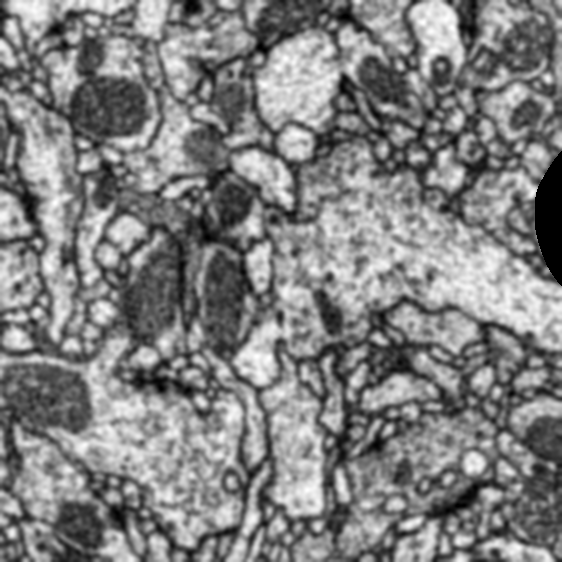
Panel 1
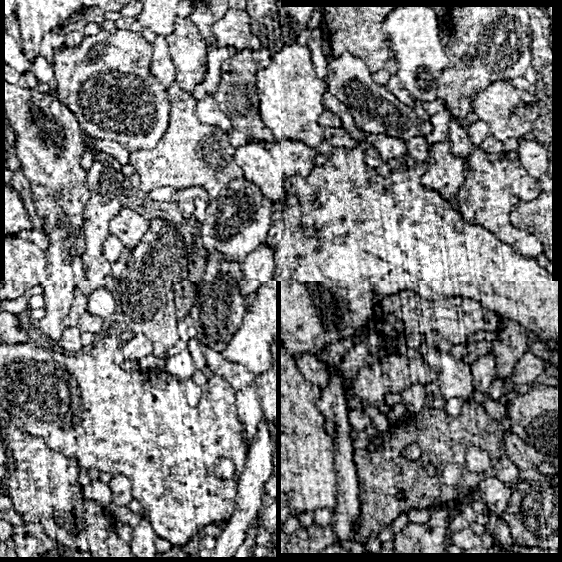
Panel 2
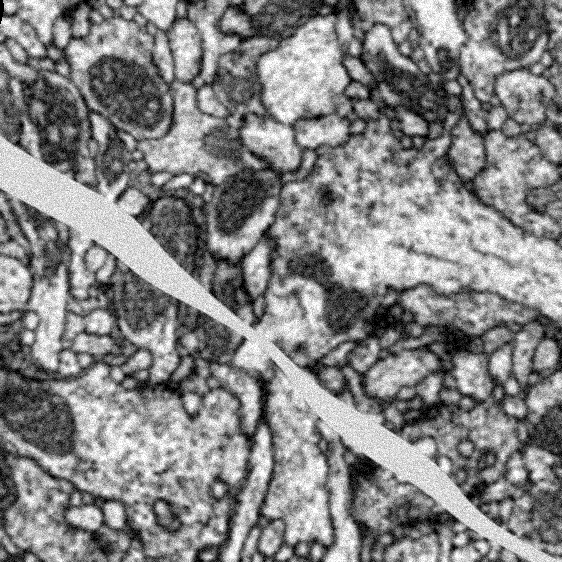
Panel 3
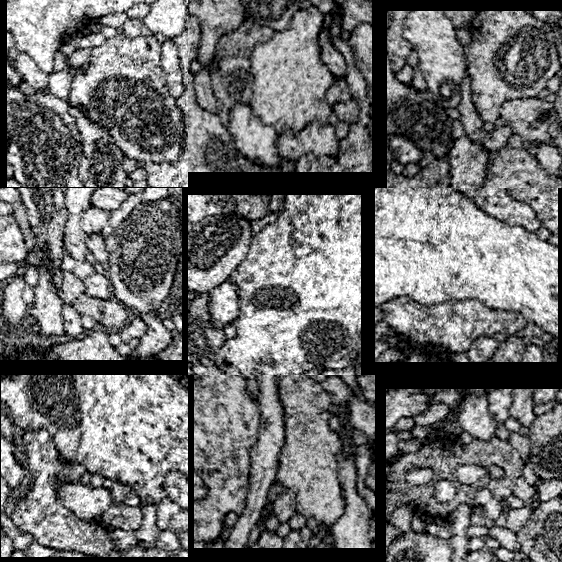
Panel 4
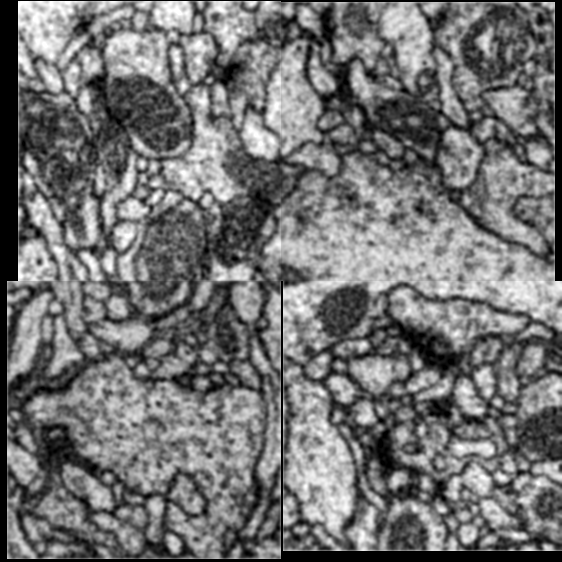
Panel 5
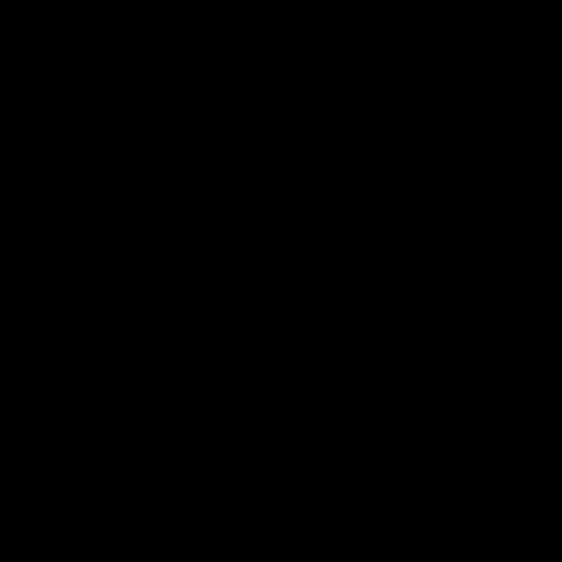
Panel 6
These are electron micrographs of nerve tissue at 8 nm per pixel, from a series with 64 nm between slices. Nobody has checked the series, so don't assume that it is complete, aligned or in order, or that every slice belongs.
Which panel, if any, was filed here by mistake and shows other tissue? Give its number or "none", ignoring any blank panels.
none

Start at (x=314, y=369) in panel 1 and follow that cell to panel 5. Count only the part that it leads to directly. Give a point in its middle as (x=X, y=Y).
(x=344, y=391)

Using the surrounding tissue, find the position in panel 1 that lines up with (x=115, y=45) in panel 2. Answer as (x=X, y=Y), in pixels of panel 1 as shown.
(x=110, y=51)

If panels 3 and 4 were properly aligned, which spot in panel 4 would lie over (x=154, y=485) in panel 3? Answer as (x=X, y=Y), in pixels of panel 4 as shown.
(x=165, y=459)

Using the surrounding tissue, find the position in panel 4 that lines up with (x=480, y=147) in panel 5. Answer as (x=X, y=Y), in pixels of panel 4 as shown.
(x=493, y=153)

